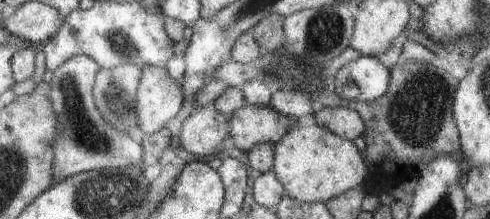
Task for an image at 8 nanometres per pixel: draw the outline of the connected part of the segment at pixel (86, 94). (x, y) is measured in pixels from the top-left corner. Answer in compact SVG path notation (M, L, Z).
M73 56L53 70L51 85L52 109L59 120L59 135L52 144L52 178L56 183L86 171L124 168L142 164L139 136L114 128L96 108L93 86L99 64L90 56Z

